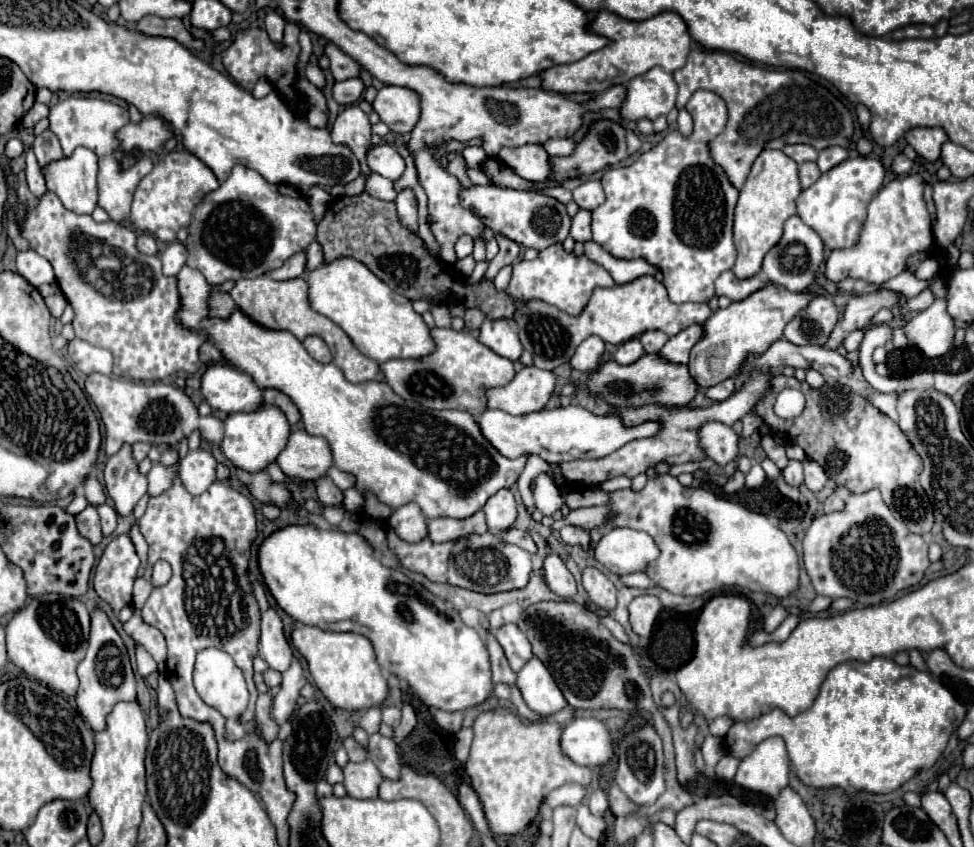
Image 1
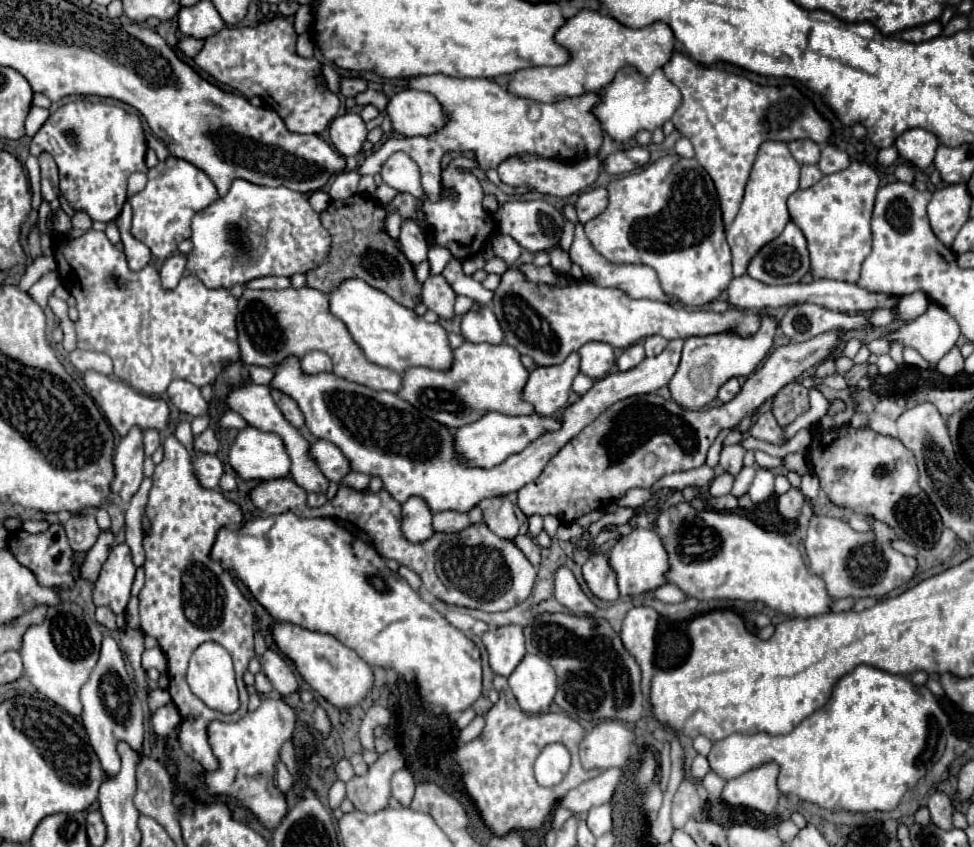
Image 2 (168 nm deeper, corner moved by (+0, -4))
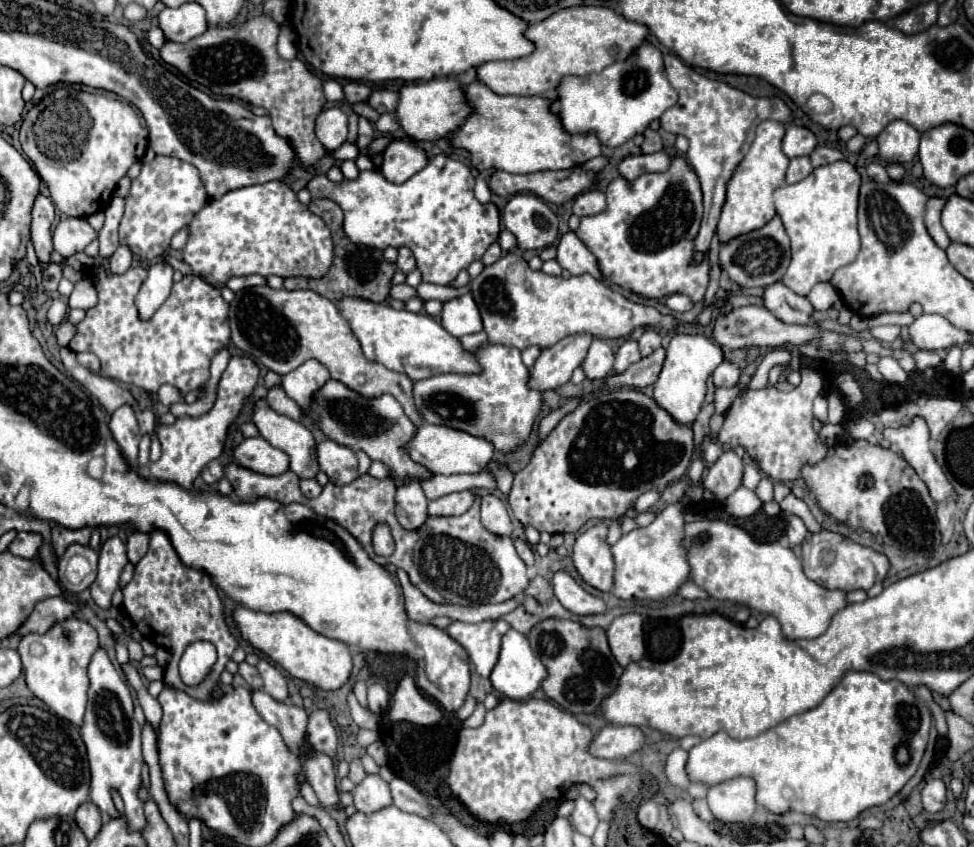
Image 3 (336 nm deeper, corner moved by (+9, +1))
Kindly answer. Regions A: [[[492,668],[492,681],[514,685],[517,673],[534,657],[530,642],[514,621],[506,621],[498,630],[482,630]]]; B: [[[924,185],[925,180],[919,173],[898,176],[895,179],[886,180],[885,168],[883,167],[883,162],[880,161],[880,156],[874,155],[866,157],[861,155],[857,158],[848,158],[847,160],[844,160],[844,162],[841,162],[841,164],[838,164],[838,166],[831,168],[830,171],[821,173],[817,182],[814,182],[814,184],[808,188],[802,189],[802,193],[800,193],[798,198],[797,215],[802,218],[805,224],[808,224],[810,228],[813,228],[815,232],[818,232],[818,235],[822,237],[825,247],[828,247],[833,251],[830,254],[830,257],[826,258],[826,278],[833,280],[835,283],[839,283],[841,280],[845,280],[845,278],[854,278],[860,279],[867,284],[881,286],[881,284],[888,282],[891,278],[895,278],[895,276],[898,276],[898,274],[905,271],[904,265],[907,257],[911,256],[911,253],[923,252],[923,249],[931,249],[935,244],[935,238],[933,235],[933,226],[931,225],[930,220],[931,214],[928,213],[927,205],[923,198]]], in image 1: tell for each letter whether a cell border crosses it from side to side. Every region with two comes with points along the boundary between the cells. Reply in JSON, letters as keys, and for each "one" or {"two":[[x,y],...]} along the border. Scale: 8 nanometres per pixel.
{"A":{"two":[[494,632],[493,636],[501,646],[509,666],[516,673]]},"B":{"two":[[886,180],[867,204],[866,215],[857,239],[853,244],[833,251]]}}

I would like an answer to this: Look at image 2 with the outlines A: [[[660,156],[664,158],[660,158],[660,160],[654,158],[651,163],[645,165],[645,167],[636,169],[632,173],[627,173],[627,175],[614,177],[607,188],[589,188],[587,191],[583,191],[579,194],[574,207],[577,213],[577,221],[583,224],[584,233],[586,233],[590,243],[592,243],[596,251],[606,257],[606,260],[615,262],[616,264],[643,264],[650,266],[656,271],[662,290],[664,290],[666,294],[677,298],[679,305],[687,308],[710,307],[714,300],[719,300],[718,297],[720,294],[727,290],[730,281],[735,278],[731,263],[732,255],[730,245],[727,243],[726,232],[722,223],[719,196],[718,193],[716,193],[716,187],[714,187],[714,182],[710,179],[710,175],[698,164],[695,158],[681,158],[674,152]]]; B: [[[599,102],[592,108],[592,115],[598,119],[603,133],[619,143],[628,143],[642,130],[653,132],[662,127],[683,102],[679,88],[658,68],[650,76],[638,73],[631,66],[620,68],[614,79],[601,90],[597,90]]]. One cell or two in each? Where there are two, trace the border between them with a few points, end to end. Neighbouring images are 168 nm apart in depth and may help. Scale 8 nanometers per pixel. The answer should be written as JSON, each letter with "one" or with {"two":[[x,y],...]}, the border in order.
{"A":{"two":[[607,188],[607,206],[583,225]]},"B":"one"}

